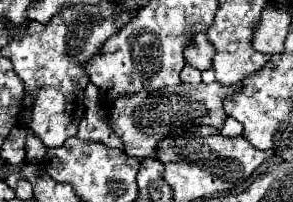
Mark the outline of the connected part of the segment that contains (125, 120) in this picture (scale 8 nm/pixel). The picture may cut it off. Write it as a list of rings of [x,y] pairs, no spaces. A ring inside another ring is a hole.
[[[219,81],[213,85],[191,85],[191,83],[181,83],[175,87],[159,89],[155,93],[133,93],[133,95],[123,95],[113,101],[113,107],[109,109],[109,125],[111,129],[121,137],[123,141],[123,151],[131,157],[145,159],[145,157],[155,157],[155,149],[163,137],[171,135],[173,129],[183,127],[187,123],[197,123],[197,125],[209,125],[215,129],[223,127],[223,119],[227,117],[223,111],[223,99],[231,93],[235,93],[239,85],[229,85],[223,87]]]

